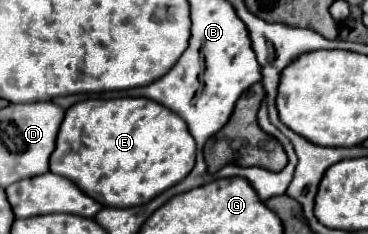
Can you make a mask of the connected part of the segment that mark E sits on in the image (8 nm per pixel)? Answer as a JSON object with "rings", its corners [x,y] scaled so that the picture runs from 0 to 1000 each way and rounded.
{"rings":[[[321,419],[321,427],[228,427],[179,470],[179,504],[152,590],[152,641],[136,675],[136,735],[190,761],[223,821],[266,855],[277,880],[353,889],[408,863],[451,803],[500,769],[527,718],[533,607],[511,564],[505,521],[451,453],[402,419]]]}

